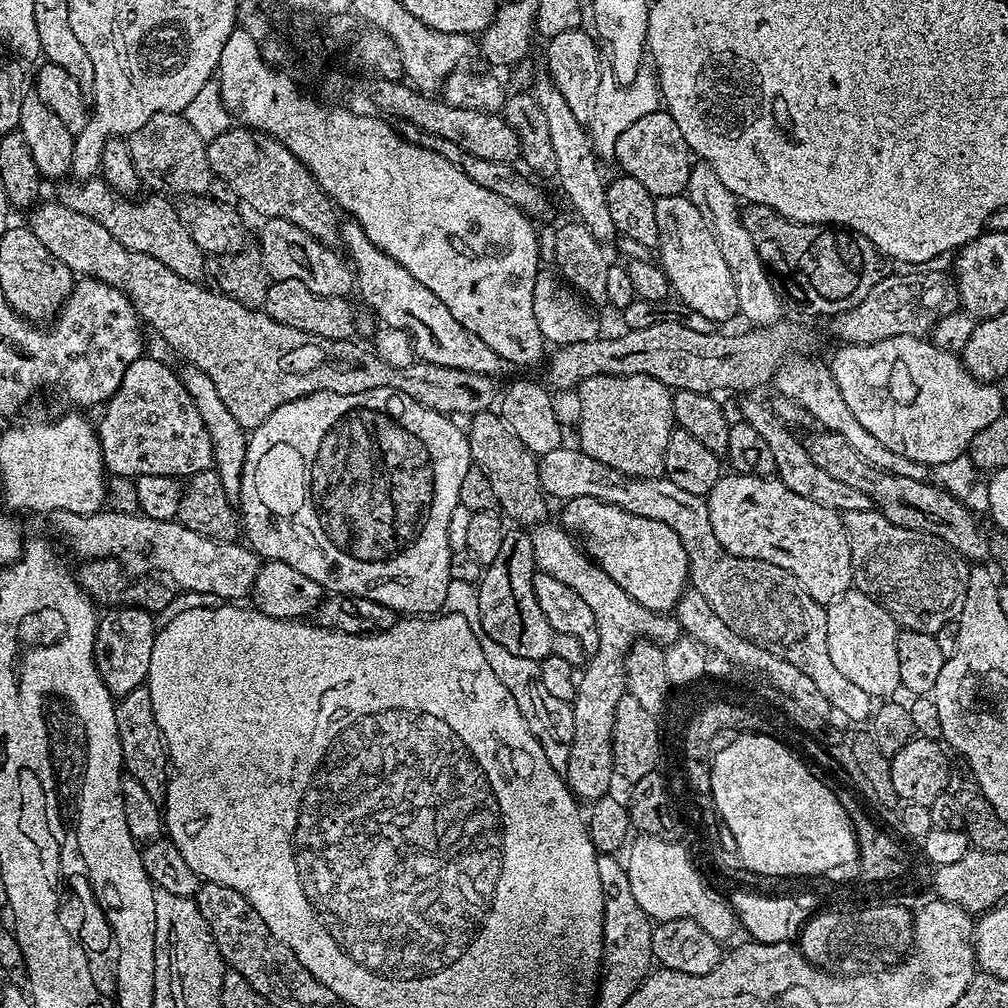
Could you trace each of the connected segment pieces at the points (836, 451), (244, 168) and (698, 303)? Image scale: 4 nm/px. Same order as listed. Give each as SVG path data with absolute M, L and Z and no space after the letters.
M820 430L817 433L812 441L807 441L806 447L810 458L814 462L818 462L818 466L822 466L822 470L826 470L826 474L830 474L830 478L862 490L873 500L878 511L886 518L890 518L890 522L894 522L894 526L906 526L910 530L939 536L941 540L946 541L949 548L964 557L965 561L987 561L984 559L990 556L988 540L984 537L979 522L972 517L971 512L964 505L967 503L961 497L952 496L944 488L928 480L902 478L878 470L874 466L870 466L870 462L863 460L858 454L858 450L854 450L854 446L850 446L850 442L846 442L846 438L827 430Z
M233 126L226 130L226 134L218 134L218 138L207 141L207 145L213 177L230 182L230 186L234 186L234 194L238 194L241 205L249 204L260 218L282 218L286 222L294 222L298 230L306 230L306 234L310 234L310 238L314 238L320 244L336 246L341 243L341 213L322 190L320 183L312 177L312 171L297 156L290 154L290 150L282 146L282 142L264 132L257 132L254 128Z
M687 195L657 196L654 215L658 218L658 263L664 269L668 285L674 296L677 296L689 312L702 314L702 318L710 318L714 322L737 319L738 290L734 286L734 278L722 258L722 250L718 250L718 242L714 238L708 220L702 218L698 206L688 199Z

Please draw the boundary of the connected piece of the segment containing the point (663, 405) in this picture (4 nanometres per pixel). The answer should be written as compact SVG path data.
M634 374L586 378L580 381L579 392L580 451L622 476L659 477L664 471L666 442L670 442L674 427L673 389L658 378Z

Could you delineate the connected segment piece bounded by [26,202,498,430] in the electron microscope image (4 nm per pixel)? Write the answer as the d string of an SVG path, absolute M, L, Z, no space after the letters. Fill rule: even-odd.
M59 202L44 203L37 203L31 209L29 216L32 217L26 220L34 238L38 238L58 262L66 262L77 277L106 282L125 292L141 321L151 331L162 334L179 359L181 356L184 362L202 370L202 374L214 382L226 410L234 414L245 430L266 422L278 406L315 392L362 394L366 390L392 388L430 410L453 418L477 416L497 403L497 381L493 377L423 362L395 368L375 350L367 352L362 345L355 344L355 339L327 340L291 329L268 317L263 310L242 306L242 302L219 290L203 288L203 283L174 274L170 266L162 266L162 262L150 258L150 254L126 250L126 246L122 246L106 226L94 222L94 218L86 218L86 214L78 214L78 210L70 210Z

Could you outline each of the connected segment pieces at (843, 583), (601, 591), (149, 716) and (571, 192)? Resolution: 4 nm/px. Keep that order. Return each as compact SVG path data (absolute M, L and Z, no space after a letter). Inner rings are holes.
M739 474L721 475L706 499L710 526L714 526L718 542L722 542L722 546L730 554L747 560L770 562L774 566L782 566L782 570L790 570L790 574L794 574L798 582L802 582L806 594L825 606L840 599L853 587L850 542L841 513L835 512L833 508L818 506L818 502L810 502L799 494L794 494L794 490L787 488L778 478Z
M559 523L547 524L543 525L545 528L541 532L531 533L537 569L550 574L550 578L558 578L558 582L566 582L566 586L570 586L570 590L574 590L574 594L578 594L578 598L590 606L594 622L598 622L598 650L587 657L578 676L576 699L571 701L574 742L570 746L570 762L566 773L566 783L572 789L572 795L581 801L591 802L609 795L611 788L608 787L614 781L612 742L618 702L622 702L626 695L625 656L637 642L670 645L681 639L682 629L675 615L657 614L634 602L634 598L626 595L622 586L610 578L610 574L596 567L592 558Z
M141 686L130 694L119 697L116 721L125 773L142 782L142 787L146 789L146 794L150 794L150 798L157 802L163 801L164 793L168 790L170 761L164 746L164 738L160 735L160 727L154 718L154 706L150 702L147 687Z
M540 68L533 73L532 93L536 101L543 107L546 122L549 123L550 140L553 143L557 159L556 182L562 186L565 196L578 214L577 219L584 224L601 245L608 245L617 239L618 233L610 215L606 201L607 181L600 172L601 163L593 150L591 136L585 123L574 115L574 110L562 97L562 92L553 84L547 69Z

